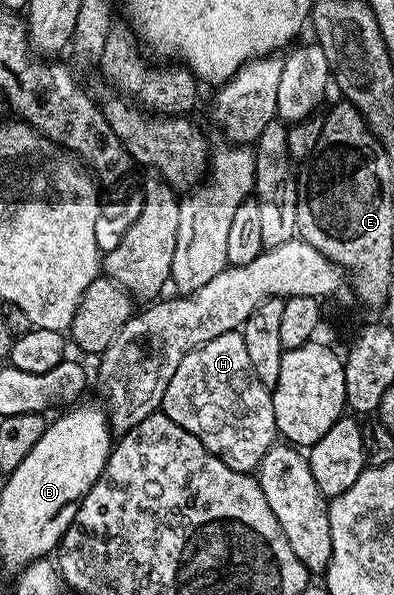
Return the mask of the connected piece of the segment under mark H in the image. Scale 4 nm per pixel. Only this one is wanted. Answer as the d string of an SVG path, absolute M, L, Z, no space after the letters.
M239 331L213 337L213 341L188 353L185 361L177 365L177 373L173 373L173 381L169 381L169 389L165 389L161 410L177 425L181 425L181 429L193 433L193 437L197 437L197 441L201 441L209 453L225 461L225 465L234 471L254 472L269 449L277 443L277 421L273 417L271 391L257 377Z

